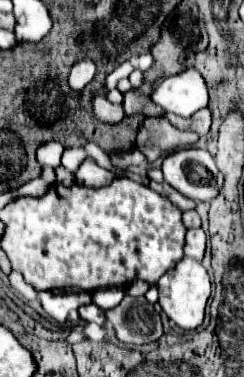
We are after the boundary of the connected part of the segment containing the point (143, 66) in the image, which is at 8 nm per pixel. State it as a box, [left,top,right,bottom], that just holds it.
[129,51,154,71]

